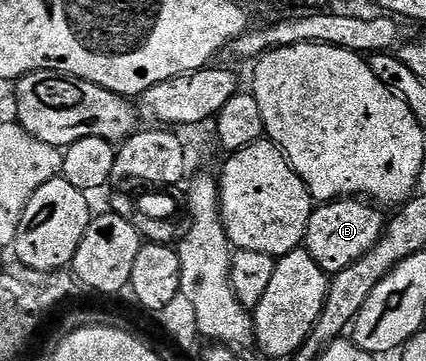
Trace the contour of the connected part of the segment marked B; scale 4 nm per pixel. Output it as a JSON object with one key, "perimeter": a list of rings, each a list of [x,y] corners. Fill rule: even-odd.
{"perimeter":[[[340,198],[336,202],[319,205],[311,209],[304,248],[327,276],[339,274],[344,268],[356,264],[360,256],[378,243],[384,229],[381,212],[377,205],[358,198]]]}

